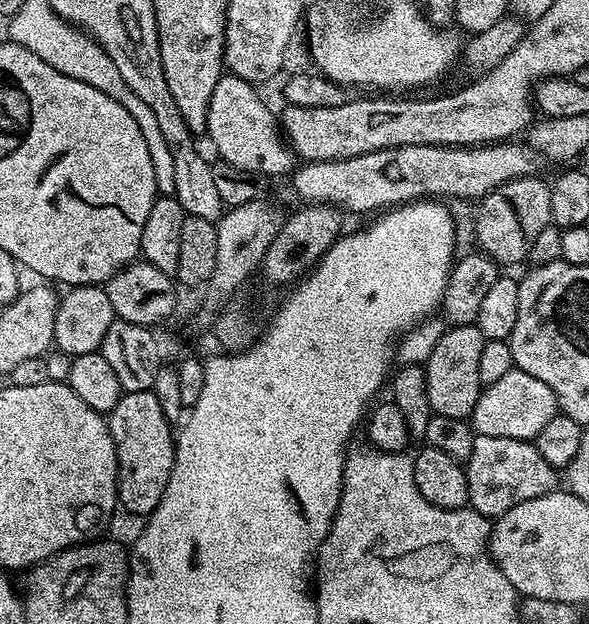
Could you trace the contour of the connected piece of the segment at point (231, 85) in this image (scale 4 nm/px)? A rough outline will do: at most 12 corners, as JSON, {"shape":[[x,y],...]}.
{"shape":[[226,72],[205,133],[222,162],[266,179],[295,154],[254,82]]}

